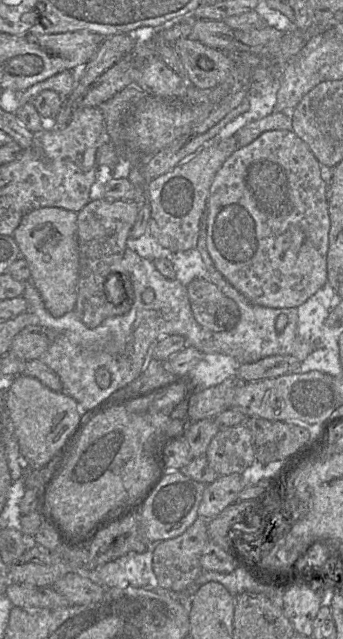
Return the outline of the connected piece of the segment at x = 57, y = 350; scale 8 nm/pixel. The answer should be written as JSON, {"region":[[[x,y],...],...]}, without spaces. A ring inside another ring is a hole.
{"region":[[[205,207],[195,248],[208,271],[209,281],[238,306],[239,321],[229,331],[215,332],[201,327],[191,311],[186,286],[177,279],[164,277],[154,266],[153,260],[141,257],[129,247],[124,252],[122,266],[132,285],[132,306],[127,313],[108,317],[95,328],[88,328],[75,310],[60,317],[52,316],[33,283],[26,282],[22,294],[27,302],[26,311],[38,319],[38,325],[57,332],[56,339],[40,360],[59,376],[61,392],[76,400],[80,413],[113,396],[137,378],[152,357],[155,342],[165,335],[181,335],[185,338],[186,346],[193,346],[202,354],[226,354],[241,364],[257,362],[275,355],[290,355],[303,362],[315,350],[314,344],[307,344],[297,334],[297,308],[270,308],[253,304],[215,268],[206,246],[207,218],[208,209]],[[148,288],[153,290],[154,299],[150,303],[144,303],[142,293]],[[98,368],[105,368],[111,374],[111,382],[107,388],[100,388],[96,382]]]}

